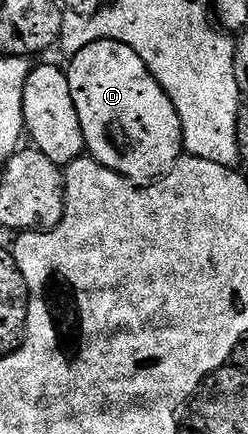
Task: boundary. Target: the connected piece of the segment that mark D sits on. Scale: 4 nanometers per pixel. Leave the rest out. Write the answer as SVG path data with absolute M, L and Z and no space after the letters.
M97 40L81 48L81 52L70 55L69 62L71 66L66 67L69 92L81 120L86 153L105 168L136 184L150 184L169 173L176 160L185 154L181 116L177 116L177 108L173 108L173 100L169 100L165 88L161 88L149 68L145 68L141 56L120 42Z

